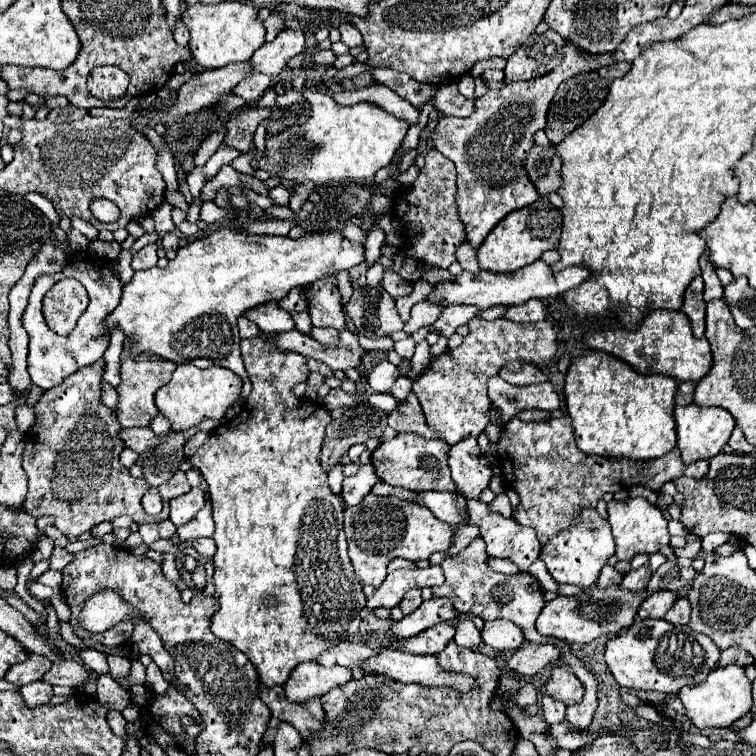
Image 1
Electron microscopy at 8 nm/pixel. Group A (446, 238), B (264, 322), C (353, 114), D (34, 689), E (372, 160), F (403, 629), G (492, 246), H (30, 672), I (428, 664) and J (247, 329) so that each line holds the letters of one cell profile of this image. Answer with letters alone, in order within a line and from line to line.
A
B
C E
D
F
G
H
I
J

